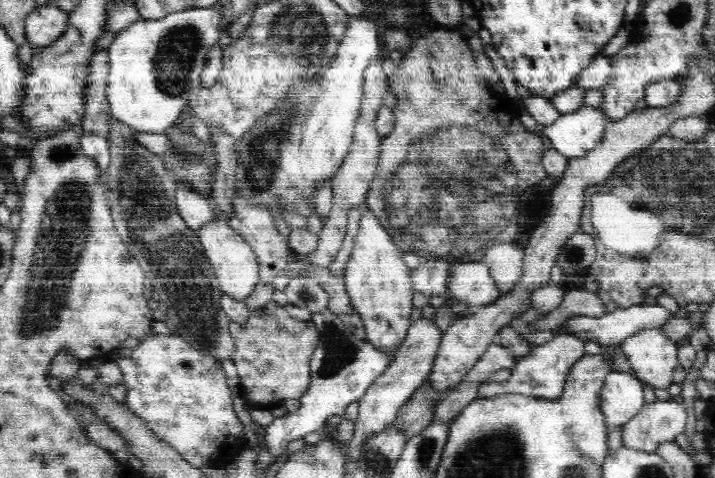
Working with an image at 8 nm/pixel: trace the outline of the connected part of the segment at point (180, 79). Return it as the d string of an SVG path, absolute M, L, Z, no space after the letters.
M212 6L187 8L164 18L141 18L117 33L106 48L109 54L106 98L110 114L137 132L164 133L181 114L190 91L201 86L200 74L204 72L205 52L222 38L223 31L219 30L219 10Z

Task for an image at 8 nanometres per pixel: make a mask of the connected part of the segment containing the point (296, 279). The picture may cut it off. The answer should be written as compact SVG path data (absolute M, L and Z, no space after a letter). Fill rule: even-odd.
M305 274L291 276L284 292L290 305L304 308L311 313L328 309L328 294L317 280L312 280Z

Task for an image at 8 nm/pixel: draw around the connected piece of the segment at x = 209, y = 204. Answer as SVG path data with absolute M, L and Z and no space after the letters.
M180 182L176 190L177 212L189 229L200 231L202 224L212 222L217 216L215 202L209 196L202 196L198 190Z

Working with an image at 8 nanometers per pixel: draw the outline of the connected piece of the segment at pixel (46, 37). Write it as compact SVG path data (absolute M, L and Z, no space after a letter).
M52 5L36 7L25 22L25 40L37 50L50 46L52 42L64 34L68 23L68 13Z

